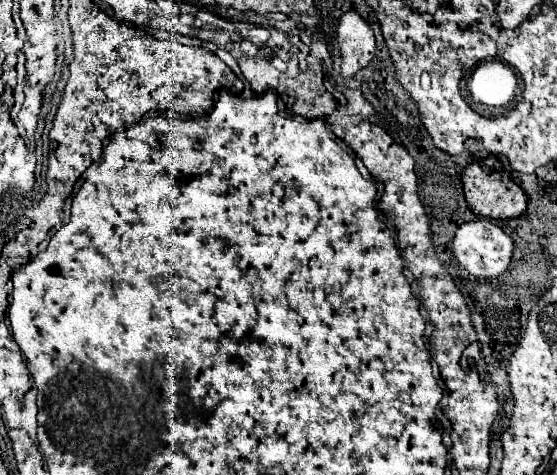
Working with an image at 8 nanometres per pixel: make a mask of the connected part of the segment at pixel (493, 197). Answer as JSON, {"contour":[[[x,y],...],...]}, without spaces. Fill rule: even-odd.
{"contour":[[[487,158],[487,168],[483,168],[481,164],[467,166],[463,170],[463,188],[469,208],[479,216],[499,220],[499,218],[519,218],[527,212],[529,198],[525,190],[519,188],[519,184],[515,184],[509,174],[505,174],[503,164],[497,158]]]}

